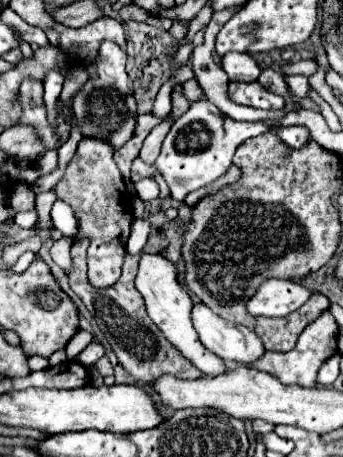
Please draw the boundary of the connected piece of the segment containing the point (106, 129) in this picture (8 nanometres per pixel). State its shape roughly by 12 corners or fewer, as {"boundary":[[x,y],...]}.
{"boundary":[[101,42],[71,98],[85,138],[119,150],[137,126],[127,54]]}

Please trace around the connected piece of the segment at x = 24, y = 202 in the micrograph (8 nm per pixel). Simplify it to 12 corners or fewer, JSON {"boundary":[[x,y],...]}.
{"boundary":[[17,184],[9,196],[15,212],[33,210],[35,194],[27,184]]}

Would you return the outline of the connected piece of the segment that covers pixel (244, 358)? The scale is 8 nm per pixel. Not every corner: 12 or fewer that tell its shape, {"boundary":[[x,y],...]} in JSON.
{"boundary":[[191,314],[203,346],[251,366],[265,354],[253,330],[215,316]]}

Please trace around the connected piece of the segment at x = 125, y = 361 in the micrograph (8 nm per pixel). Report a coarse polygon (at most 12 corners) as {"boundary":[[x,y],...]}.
{"boundary":[[153,226],[109,288],[87,282],[87,246],[71,248],[71,290],[137,382],[203,376],[145,312],[135,276],[169,240]]}

